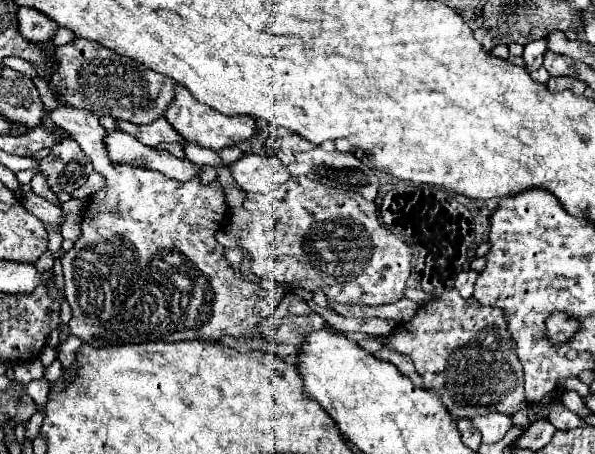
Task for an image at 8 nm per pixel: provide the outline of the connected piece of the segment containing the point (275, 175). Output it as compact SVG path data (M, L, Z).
M244 155L230 169L236 183L248 193L268 193L290 177L288 169L274 155Z

